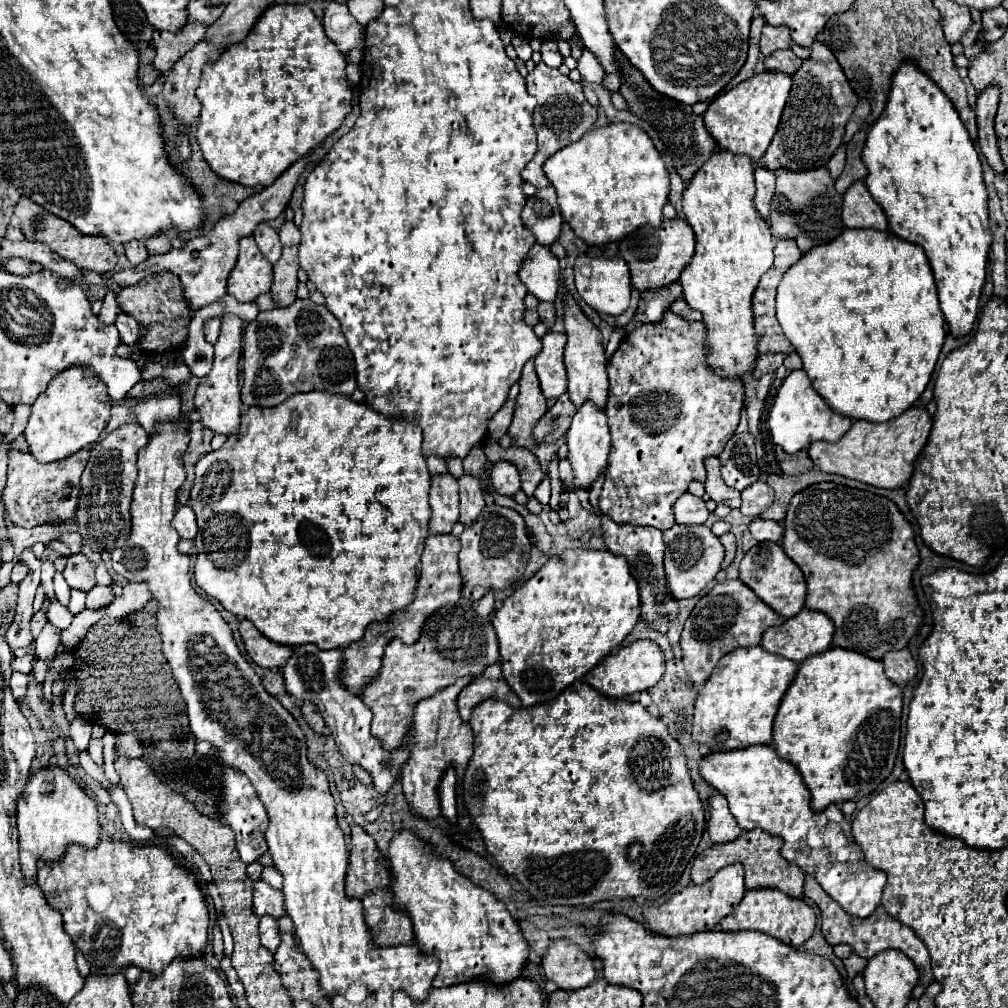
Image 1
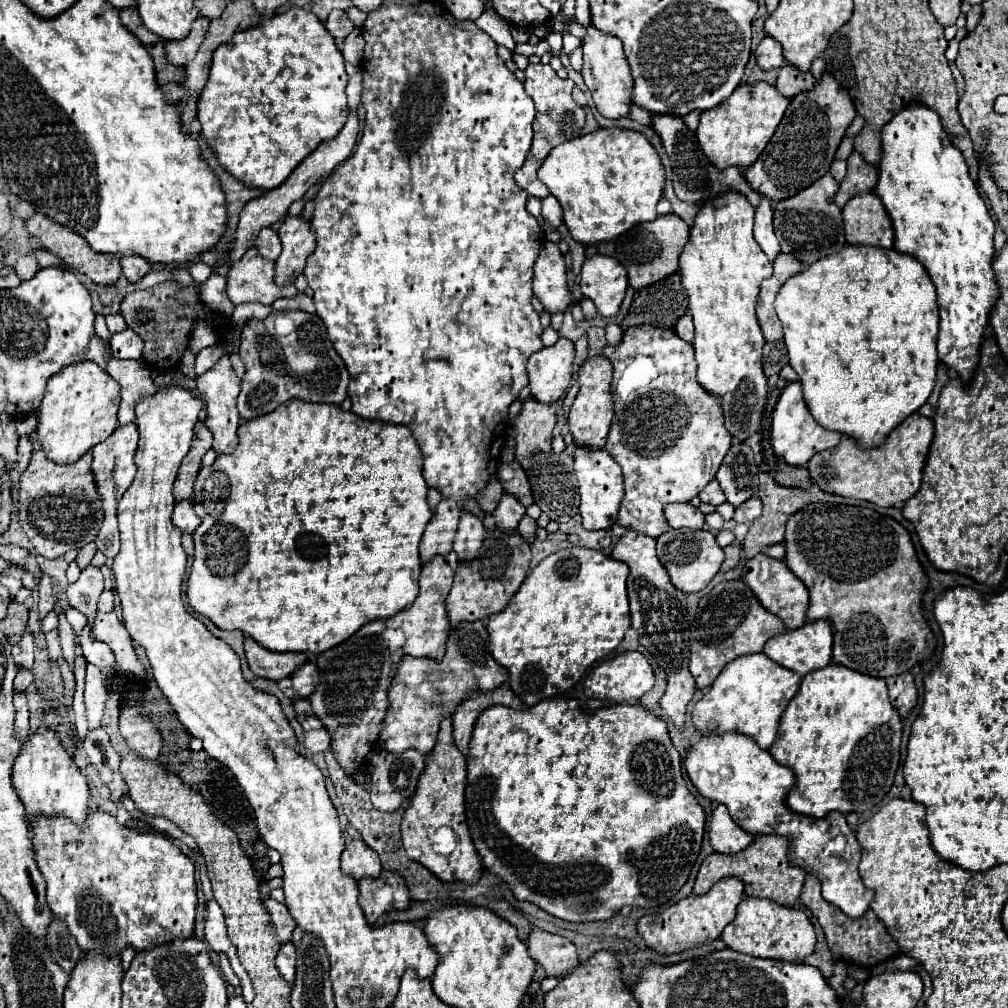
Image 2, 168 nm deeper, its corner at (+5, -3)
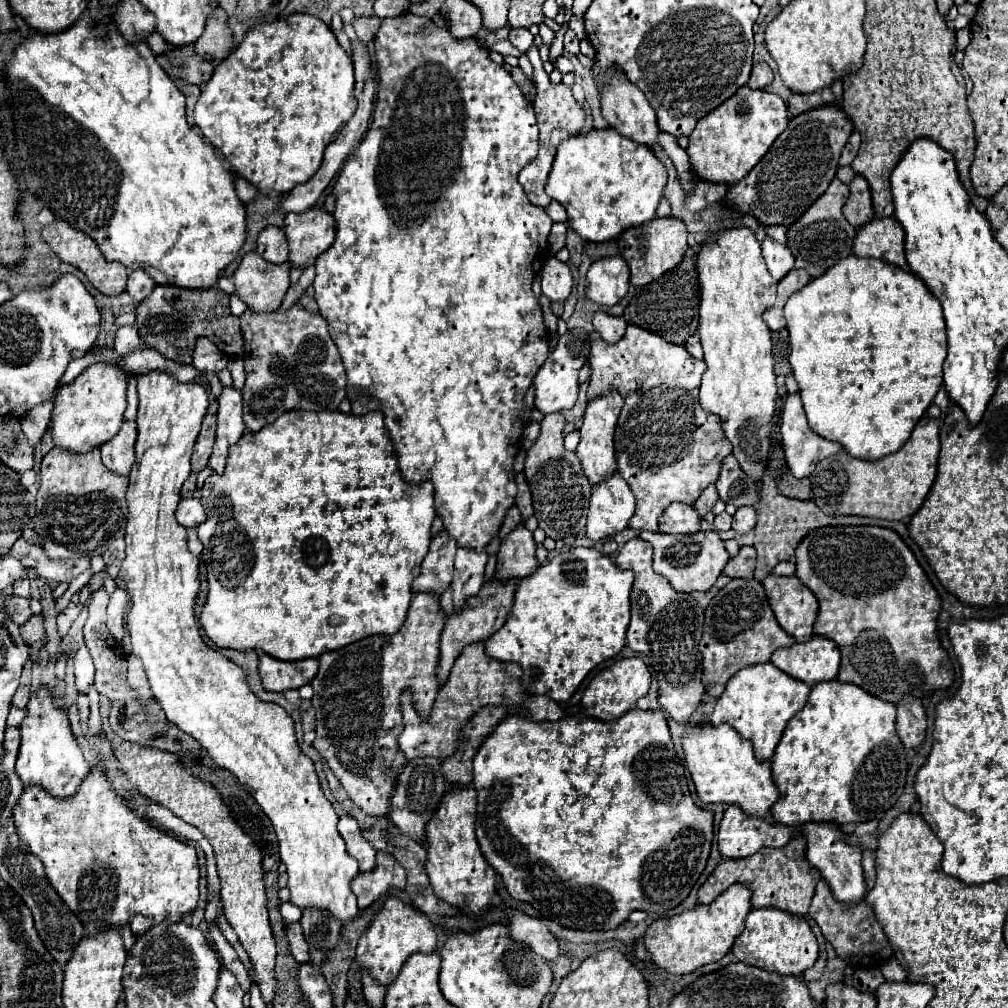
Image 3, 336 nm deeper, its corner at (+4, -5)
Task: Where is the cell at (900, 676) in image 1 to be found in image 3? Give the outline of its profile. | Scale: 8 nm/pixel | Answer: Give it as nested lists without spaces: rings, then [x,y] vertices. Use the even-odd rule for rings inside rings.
[[[904,697],[898,705],[898,719],[896,729],[902,745],[906,749],[918,751],[926,739],[926,715],[924,707],[914,697]]]

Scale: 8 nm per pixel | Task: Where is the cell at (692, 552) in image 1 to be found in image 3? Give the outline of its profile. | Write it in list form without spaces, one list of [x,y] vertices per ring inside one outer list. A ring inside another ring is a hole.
[[[698,531],[690,535],[664,535],[664,533],[640,533],[644,541],[648,541],[654,549],[654,571],[668,579],[672,589],[676,591],[708,591],[718,575],[722,573],[724,565],[728,563],[730,555],[724,547],[724,541],[716,531]]]

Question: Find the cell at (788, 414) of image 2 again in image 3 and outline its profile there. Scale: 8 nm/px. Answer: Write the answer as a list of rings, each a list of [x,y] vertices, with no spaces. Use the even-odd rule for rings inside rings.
[[[798,393],[786,397],[780,421],[782,421],[780,433],[782,433],[786,463],[790,473],[798,479],[810,477],[814,467],[822,459],[836,455],[842,449],[838,443],[820,439],[820,435],[810,431],[806,413],[802,409],[802,399]]]

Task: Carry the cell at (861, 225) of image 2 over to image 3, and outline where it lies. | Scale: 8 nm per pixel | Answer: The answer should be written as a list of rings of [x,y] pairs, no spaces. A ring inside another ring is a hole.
[[[876,217],[860,227],[854,239],[854,253],[858,257],[882,259],[908,271],[908,263],[904,259],[904,229],[894,217]]]

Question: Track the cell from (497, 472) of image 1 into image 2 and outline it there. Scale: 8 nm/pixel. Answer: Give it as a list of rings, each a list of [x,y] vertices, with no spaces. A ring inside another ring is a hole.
[[[503,493],[493,511],[499,529],[517,529],[517,523],[521,521],[523,515],[525,515],[525,507],[517,501],[517,497],[511,497],[511,493]]]

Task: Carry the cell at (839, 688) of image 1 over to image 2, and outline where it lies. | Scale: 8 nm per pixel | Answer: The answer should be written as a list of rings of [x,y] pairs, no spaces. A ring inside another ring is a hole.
[[[835,663],[807,673],[779,719],[779,731],[769,753],[777,763],[795,773],[795,789],[787,795],[787,805],[795,813],[825,817],[829,811],[861,813],[873,809],[889,791],[901,759],[901,719],[889,701],[885,679],[869,677]]]

